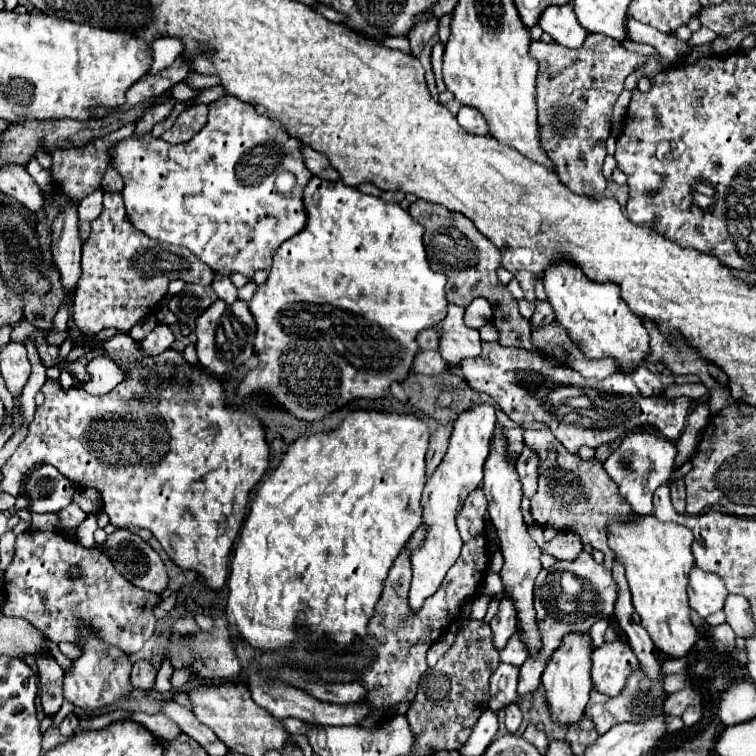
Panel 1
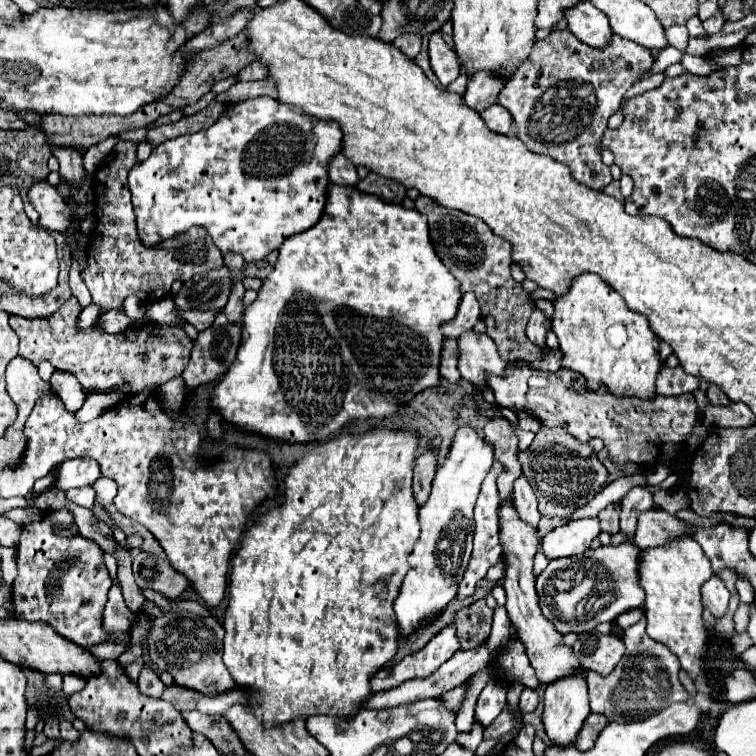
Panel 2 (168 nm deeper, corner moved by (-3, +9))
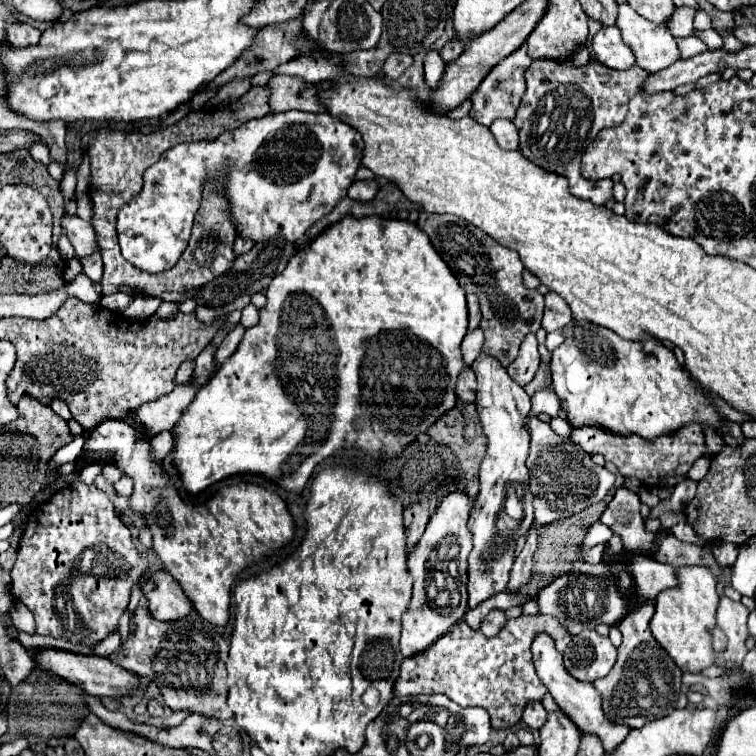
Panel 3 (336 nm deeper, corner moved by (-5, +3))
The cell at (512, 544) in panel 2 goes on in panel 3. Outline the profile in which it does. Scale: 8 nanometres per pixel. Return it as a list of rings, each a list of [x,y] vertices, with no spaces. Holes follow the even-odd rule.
[[[540,634],[536,636],[534,644],[532,644],[532,654],[534,654],[534,666],[536,666],[536,672],[542,680],[542,684],[548,688],[548,692],[552,694],[552,698],[556,700],[558,708],[572,720],[576,722],[576,726],[580,728],[580,732],[588,732],[588,734],[594,734],[600,738],[602,746],[606,752],[612,752],[616,750],[618,744],[624,742],[626,734],[632,730],[630,726],[620,726],[620,724],[614,724],[610,722],[604,712],[602,712],[602,704],[600,704],[600,694],[596,692],[596,688],[588,682],[578,682],[576,678],[572,678],[564,664],[562,664],[562,654],[554,648],[554,642],[546,636],[546,634]]]

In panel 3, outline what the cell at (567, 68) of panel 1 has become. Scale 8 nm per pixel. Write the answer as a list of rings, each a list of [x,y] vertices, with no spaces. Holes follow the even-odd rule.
[[[534,60],[532,66],[526,70],[526,94],[522,98],[522,104],[518,108],[518,114],[514,118],[514,124],[520,132],[520,152],[540,168],[560,174],[568,180],[570,192],[582,200],[590,200],[592,204],[606,204],[612,198],[612,180],[586,180],[580,174],[580,158],[586,150],[586,146],[600,134],[604,128],[614,128],[624,122],[628,112],[628,102],[634,94],[640,92],[642,82],[646,80],[646,72],[638,66],[632,66],[630,70],[610,70],[602,66],[600,62],[590,62],[584,68],[576,68],[570,60],[556,62],[556,60]]]

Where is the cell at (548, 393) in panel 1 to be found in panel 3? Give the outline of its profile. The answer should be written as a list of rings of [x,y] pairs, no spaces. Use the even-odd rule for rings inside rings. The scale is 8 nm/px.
[[[688,424],[676,434],[660,436],[654,442],[646,442],[640,436],[616,436],[594,426],[584,426],[572,428],[572,442],[582,446],[588,454],[602,454],[620,470],[620,474],[636,476],[642,484],[648,484],[652,488],[674,488],[688,476],[688,470],[698,458],[710,456],[704,444],[702,428],[698,424]]]

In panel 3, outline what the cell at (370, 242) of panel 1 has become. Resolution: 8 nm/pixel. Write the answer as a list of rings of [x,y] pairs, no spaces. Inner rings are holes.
[[[348,216],[338,224],[326,228],[306,248],[294,254],[284,272],[270,282],[266,298],[268,304],[260,310],[260,322],[246,330],[238,350],[216,370],[212,380],[202,386],[202,390],[198,390],[190,406],[184,410],[182,418],[172,426],[172,464],[176,466],[188,496],[198,496],[212,484],[240,474],[264,476],[288,492],[302,494],[316,466],[326,458],[338,454],[340,448],[362,450],[374,460],[394,460],[406,446],[410,446],[420,434],[426,434],[432,424],[436,424],[448,410],[456,406],[456,380],[458,374],[466,368],[460,354],[460,342],[466,336],[468,328],[466,294],[430,244],[430,238],[426,238],[426,234],[416,224],[406,220],[384,220],[380,216],[368,216],[360,220]]]

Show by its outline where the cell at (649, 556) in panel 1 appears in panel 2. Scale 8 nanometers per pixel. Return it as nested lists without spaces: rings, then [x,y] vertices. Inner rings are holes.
[[[684,532],[676,540],[670,540],[670,544],[666,546],[642,550],[638,558],[638,574],[640,586],[646,594],[644,612],[648,622],[648,636],[666,644],[680,658],[682,668],[695,682],[707,669],[704,660],[701,659],[706,652],[706,630],[702,624],[704,606],[700,602],[700,586],[714,574],[710,560],[704,556],[700,544],[692,538],[692,534]]]

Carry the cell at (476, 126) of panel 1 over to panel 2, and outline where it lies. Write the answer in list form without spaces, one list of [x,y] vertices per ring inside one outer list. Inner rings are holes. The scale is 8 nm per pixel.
[[[492,104],[492,108],[486,108],[484,112],[480,112],[480,116],[492,132],[498,132],[498,134],[510,134],[512,132],[512,128],[510,128],[512,116],[500,104]]]

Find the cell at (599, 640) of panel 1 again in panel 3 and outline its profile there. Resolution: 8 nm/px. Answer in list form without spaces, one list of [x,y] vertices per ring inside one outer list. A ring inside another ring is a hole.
[[[546,614],[508,620],[494,638],[486,638],[484,634],[468,628],[466,622],[460,622],[430,650],[402,662],[400,678],[394,684],[394,694],[444,694],[460,706],[486,708],[492,728],[496,730],[514,728],[520,724],[526,704],[542,702],[546,694],[546,686],[540,682],[534,670],[530,652],[530,646],[538,634],[548,634],[556,644],[556,650],[561,653],[572,638],[570,632],[556,618],[550,618]]]

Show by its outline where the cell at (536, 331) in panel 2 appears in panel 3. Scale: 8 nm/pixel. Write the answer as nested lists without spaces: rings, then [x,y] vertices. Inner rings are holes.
[[[528,334],[520,346],[518,358],[506,370],[510,378],[514,378],[514,382],[518,382],[520,386],[526,386],[538,372],[538,366],[540,366],[540,354],[538,354],[536,336]]]

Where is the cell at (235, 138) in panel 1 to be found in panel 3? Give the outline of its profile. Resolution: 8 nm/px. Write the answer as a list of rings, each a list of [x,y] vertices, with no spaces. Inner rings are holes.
[[[298,110],[250,120],[238,130],[224,132],[218,140],[212,142],[178,144],[164,152],[162,158],[146,170],[140,194],[118,212],[116,232],[122,256],[136,268],[150,274],[170,270],[188,246],[192,220],[202,200],[202,182],[206,178],[218,178],[224,186],[224,194],[230,200],[230,216],[238,234],[250,236],[254,242],[270,236],[284,236],[288,242],[296,244],[304,238],[312,224],[324,218],[338,204],[338,200],[346,196],[348,186],[352,184],[354,174],[362,164],[362,146],[364,142],[358,130],[346,126],[346,122],[330,116],[328,112],[312,114]]]

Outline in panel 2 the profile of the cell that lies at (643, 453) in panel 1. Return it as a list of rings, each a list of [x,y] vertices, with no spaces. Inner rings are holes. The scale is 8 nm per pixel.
[[[634,486],[624,498],[622,498],[622,514],[620,514],[620,530],[628,538],[628,542],[634,540],[636,530],[636,518],[640,512],[650,510],[654,506],[652,492],[648,486]]]

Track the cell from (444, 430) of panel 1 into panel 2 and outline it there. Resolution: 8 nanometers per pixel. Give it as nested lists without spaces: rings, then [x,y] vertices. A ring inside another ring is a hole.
[[[426,448],[418,458],[416,458],[416,466],[414,466],[414,492],[416,492],[416,500],[422,506],[428,496],[430,496],[430,484],[434,480],[434,472],[436,472],[436,450],[434,448]]]

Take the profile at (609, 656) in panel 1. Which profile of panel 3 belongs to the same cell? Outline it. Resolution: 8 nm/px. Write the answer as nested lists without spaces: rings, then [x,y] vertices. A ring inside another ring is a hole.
[[[582,630],[578,632],[578,636],[572,636],[570,646],[562,652],[564,658],[564,666],[566,670],[580,682],[594,682],[596,678],[604,678],[614,662],[616,662],[616,648],[612,646],[612,642],[604,636],[600,636],[596,630]]]

